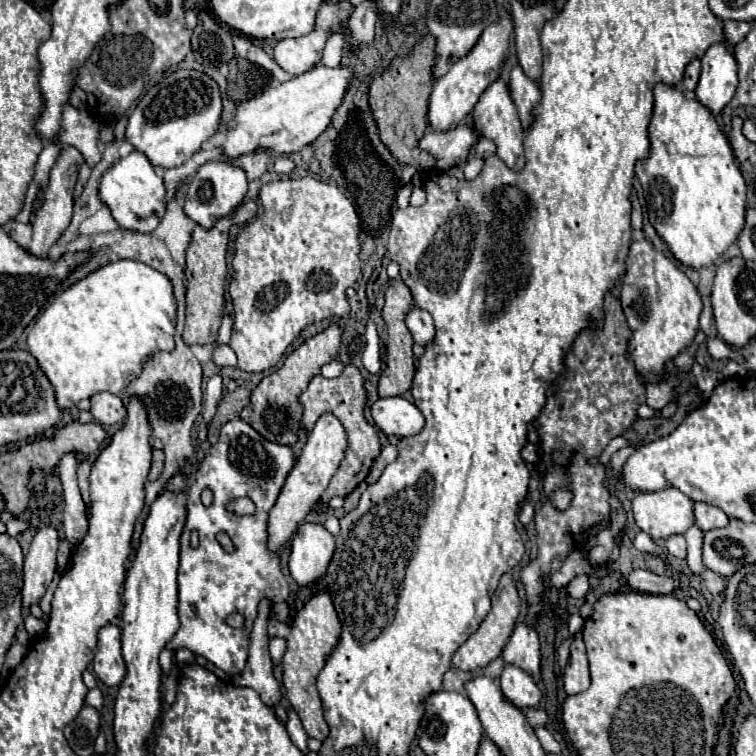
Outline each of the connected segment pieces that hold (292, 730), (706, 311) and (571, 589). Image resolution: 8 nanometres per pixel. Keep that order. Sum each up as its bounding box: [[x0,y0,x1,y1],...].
[[286,711,308,755],[700,295,712,338],[568,573,588,599]]

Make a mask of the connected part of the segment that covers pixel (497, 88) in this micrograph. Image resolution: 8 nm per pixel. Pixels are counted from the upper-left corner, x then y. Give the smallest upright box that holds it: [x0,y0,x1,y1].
[472,79,526,171]

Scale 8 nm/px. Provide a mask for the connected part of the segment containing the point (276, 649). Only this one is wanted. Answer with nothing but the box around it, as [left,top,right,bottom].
[268,637,286,665]

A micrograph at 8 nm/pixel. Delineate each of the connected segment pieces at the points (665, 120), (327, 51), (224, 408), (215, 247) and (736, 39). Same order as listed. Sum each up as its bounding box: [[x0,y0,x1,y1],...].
[[636,83,746,271],[320,25,344,67],[208,387,250,445],[184,217,232,343],[724,21,750,47]]

